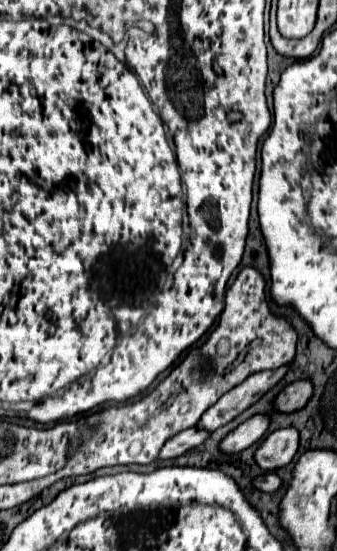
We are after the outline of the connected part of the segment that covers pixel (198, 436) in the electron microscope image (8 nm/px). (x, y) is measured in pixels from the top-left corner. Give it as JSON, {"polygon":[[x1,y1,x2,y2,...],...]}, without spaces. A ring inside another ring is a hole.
{"polygon":[[190,428,190,430,182,430,180,434,176,434,174,438,170,438,162,452,160,452,160,460,168,460,168,458,178,458,182,456,184,452,204,444,206,440,210,438,210,432,208,430,202,430,202,428]]}

